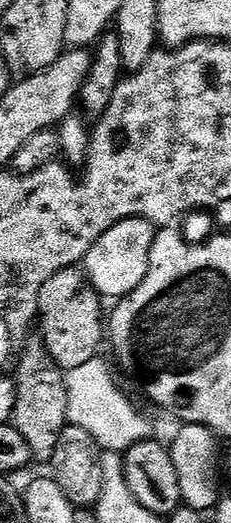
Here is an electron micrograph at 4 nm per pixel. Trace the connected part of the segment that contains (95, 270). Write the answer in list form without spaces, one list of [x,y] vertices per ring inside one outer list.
[[[135,216],[110,226],[110,230],[106,230],[106,234],[102,234],[102,238],[90,246],[82,261],[82,268],[101,297],[126,297],[139,286],[142,278],[146,278],[150,266],[150,250],[154,246],[157,231],[157,225],[143,220],[141,216]]]

